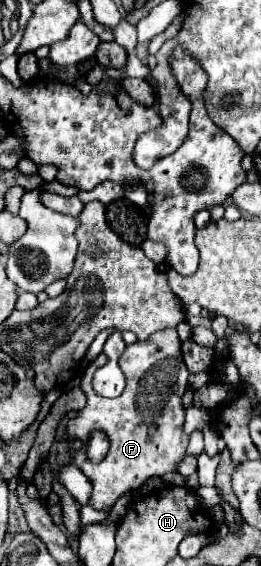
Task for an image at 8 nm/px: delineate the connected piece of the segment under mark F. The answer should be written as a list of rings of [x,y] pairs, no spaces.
[[[163,329],[145,341],[135,341],[133,345],[125,347],[123,355],[119,357],[119,367],[125,373],[127,385],[125,391],[115,399],[99,397],[91,387],[95,371],[107,361],[107,355],[101,353],[83,371],[81,389],[87,397],[87,405],[75,419],[69,419],[67,425],[67,431],[79,437],[83,443],[87,441],[87,437],[91,437],[93,431],[103,431],[109,439],[109,451],[101,463],[91,463],[83,447],[73,457],[73,465],[77,465],[93,483],[91,507],[95,509],[109,509],[121,495],[143,487],[149,477],[159,477],[175,471],[175,463],[185,457],[189,443],[183,433],[185,409],[181,405],[189,371],[183,363],[177,331]]]

